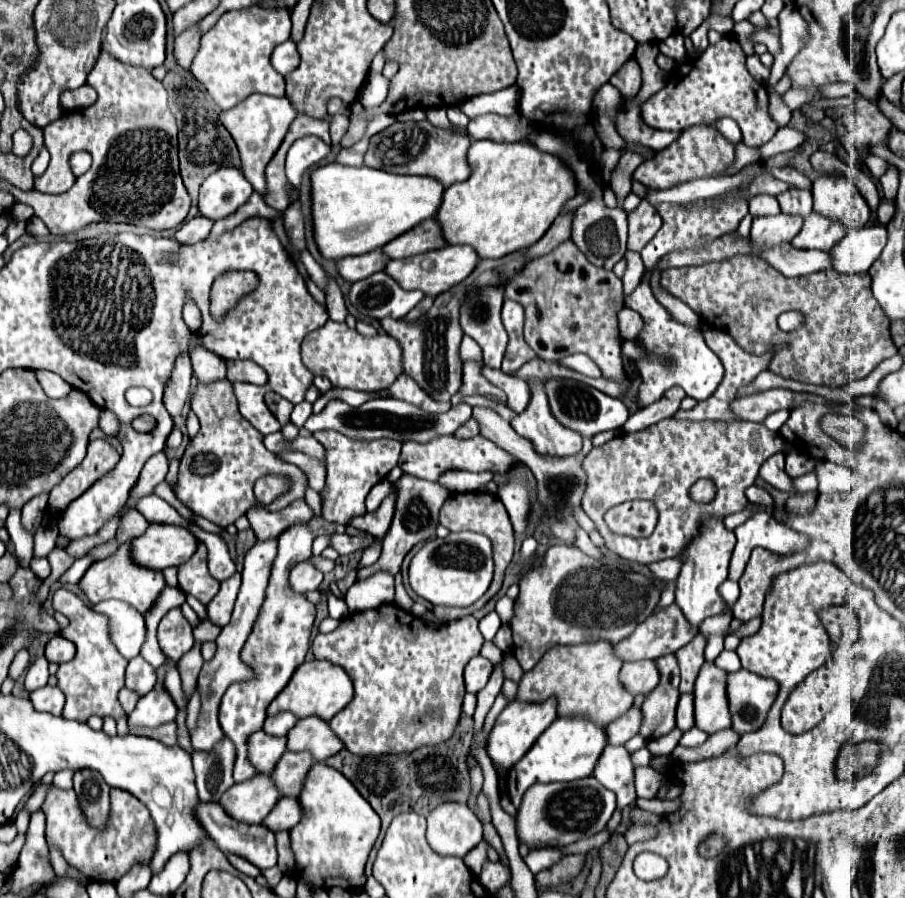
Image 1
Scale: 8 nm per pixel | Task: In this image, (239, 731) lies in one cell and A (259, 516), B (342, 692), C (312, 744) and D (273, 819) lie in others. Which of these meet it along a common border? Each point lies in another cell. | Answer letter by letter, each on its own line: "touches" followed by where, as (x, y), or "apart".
A: touches (283, 530)
B: touches (284, 687)
C: apart
D: apart

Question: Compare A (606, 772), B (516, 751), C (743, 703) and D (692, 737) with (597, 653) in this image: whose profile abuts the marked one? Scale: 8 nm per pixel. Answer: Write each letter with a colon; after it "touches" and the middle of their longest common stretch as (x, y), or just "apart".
A: apart
B: touches (540, 702)
C: apart
D: apart

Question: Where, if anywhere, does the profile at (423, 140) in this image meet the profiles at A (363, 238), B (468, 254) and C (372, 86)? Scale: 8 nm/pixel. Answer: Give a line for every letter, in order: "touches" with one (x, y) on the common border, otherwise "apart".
A: touches (405, 175)
B: apart
C: apart

